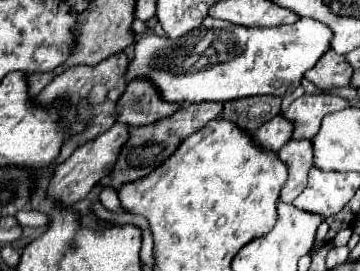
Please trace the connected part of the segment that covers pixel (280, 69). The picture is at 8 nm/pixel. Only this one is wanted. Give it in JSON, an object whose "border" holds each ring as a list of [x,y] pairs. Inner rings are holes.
{"border":[[[204,18],[202,24],[178,40],[156,34],[142,36],[134,44],[134,58],[126,68],[126,82],[150,78],[162,100],[176,104],[228,102],[246,96],[284,96],[300,86],[306,70],[330,50],[330,28],[312,18],[300,18],[290,26],[246,28]]]}

